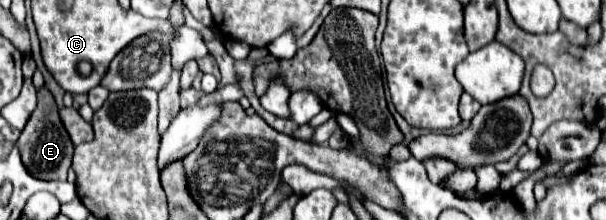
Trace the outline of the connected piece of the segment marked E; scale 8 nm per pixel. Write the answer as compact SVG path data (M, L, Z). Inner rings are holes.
M38 99L38 105L34 113L30 115L26 127L22 129L22 135L18 139L18 149L22 153L22 161L26 169L38 177L38 179L58 179L66 181L68 169L72 165L72 153L74 145L70 141L70 135L62 127L62 119L58 115L58 107L54 105L54 99Z

